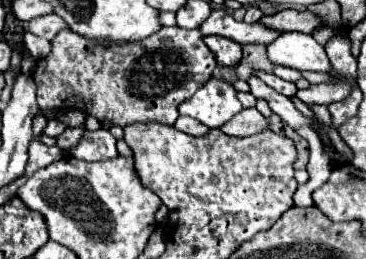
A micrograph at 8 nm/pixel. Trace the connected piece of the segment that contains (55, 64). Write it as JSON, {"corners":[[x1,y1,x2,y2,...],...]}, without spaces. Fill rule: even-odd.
{"corners":[[161,26,159,32,143,40,103,46,71,28,63,28,55,40,51,40,49,56,37,62,33,80,37,84,37,104,41,110,81,110,99,122,121,128,135,122,173,126,179,116,177,106,211,78,215,66,217,60,197,30]]}

